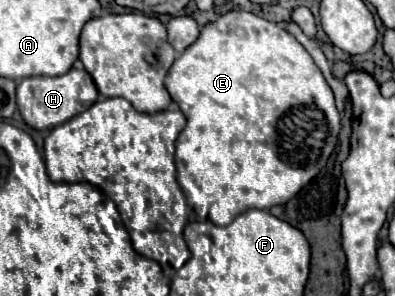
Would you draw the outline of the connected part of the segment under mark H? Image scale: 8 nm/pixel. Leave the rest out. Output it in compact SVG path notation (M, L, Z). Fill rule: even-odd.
M72 68L64 76L32 76L18 84L18 110L24 122L36 130L54 128L72 116L88 110L98 100L98 88L86 70Z

